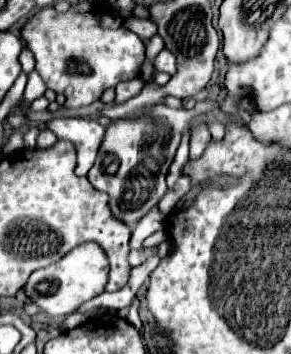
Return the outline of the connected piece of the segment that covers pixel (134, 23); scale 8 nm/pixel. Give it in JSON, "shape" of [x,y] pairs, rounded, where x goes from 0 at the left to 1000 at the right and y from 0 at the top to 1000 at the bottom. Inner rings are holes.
{"shape":[[[436,48],[426,54],[433,76],[467,93],[498,119],[540,96],[540,73],[515,54],[481,54],[471,48]]]}

